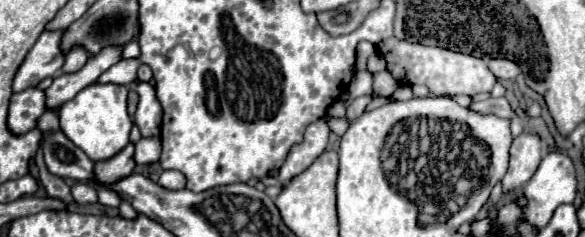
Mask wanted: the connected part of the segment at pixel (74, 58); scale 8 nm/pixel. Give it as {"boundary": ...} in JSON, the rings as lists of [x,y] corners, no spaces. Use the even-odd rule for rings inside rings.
{"boundary":[[[76,47],[76,49],[72,49],[72,51],[66,55],[66,61],[64,61],[64,65],[62,65],[62,73],[76,73],[76,71],[80,71],[80,69],[84,67],[86,61],[88,61],[86,51],[80,49],[80,47]]]}

